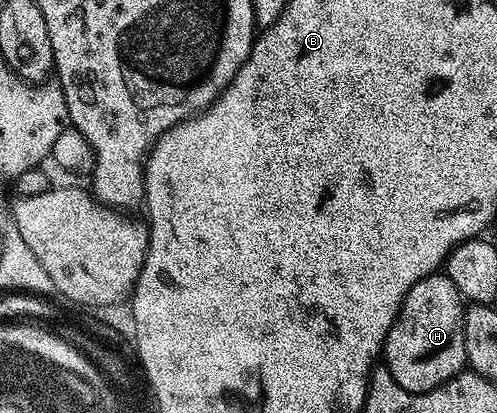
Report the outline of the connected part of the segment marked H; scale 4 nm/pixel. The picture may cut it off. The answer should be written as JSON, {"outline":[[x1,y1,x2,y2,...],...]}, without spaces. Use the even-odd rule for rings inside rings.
{"outline":[[436,272,417,280,413,288,405,296,405,300,399,309,397,320,391,325,391,331,387,334,387,341,383,343,382,357,387,357,385,369,401,384,401,388,408,390,410,394,428,394,433,388,449,381,454,374,464,373,467,366,467,353,465,352,465,340,463,339,463,312,465,299,459,294,453,280,446,273]]}

